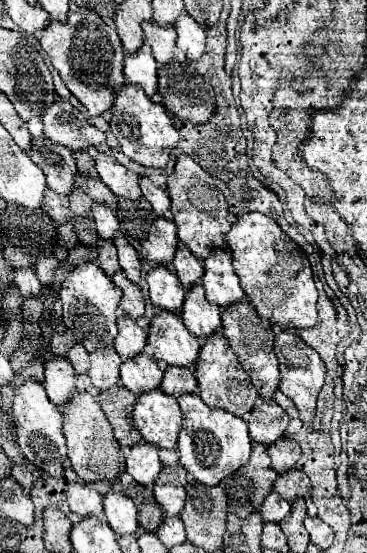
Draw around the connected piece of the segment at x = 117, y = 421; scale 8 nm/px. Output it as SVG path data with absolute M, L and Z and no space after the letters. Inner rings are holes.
M124 386L108 388L98 394L98 402L110 426L114 428L116 440L122 446L132 446L132 444L142 442L142 436L134 428L134 422L132 422L132 410L136 404L136 396L130 390L126 390Z

